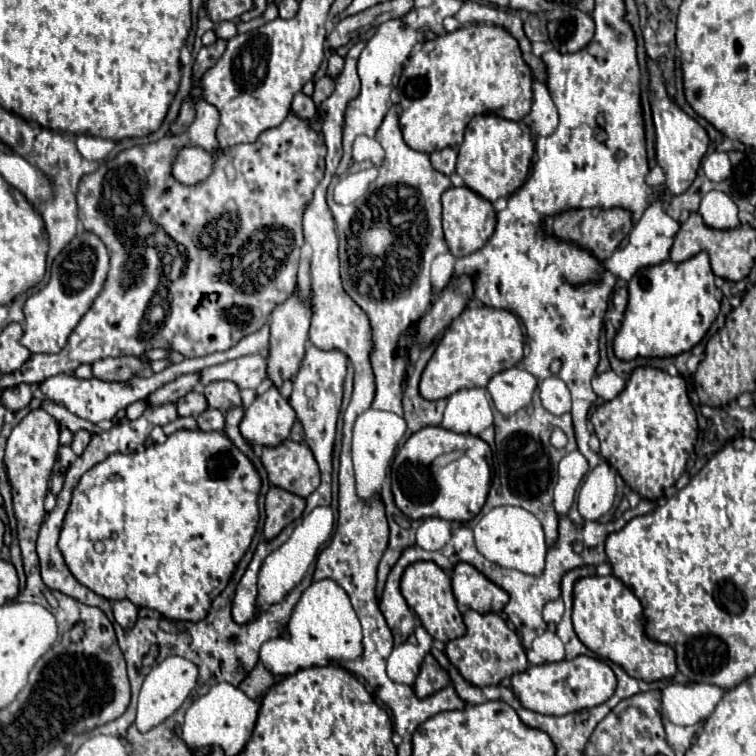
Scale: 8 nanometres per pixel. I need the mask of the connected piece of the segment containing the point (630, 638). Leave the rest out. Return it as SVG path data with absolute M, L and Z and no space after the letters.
M590 576L576 582L572 622L578 638L586 648L622 666L628 676L644 682L658 682L670 680L670 676L678 672L674 650L646 636L640 600L614 576Z

